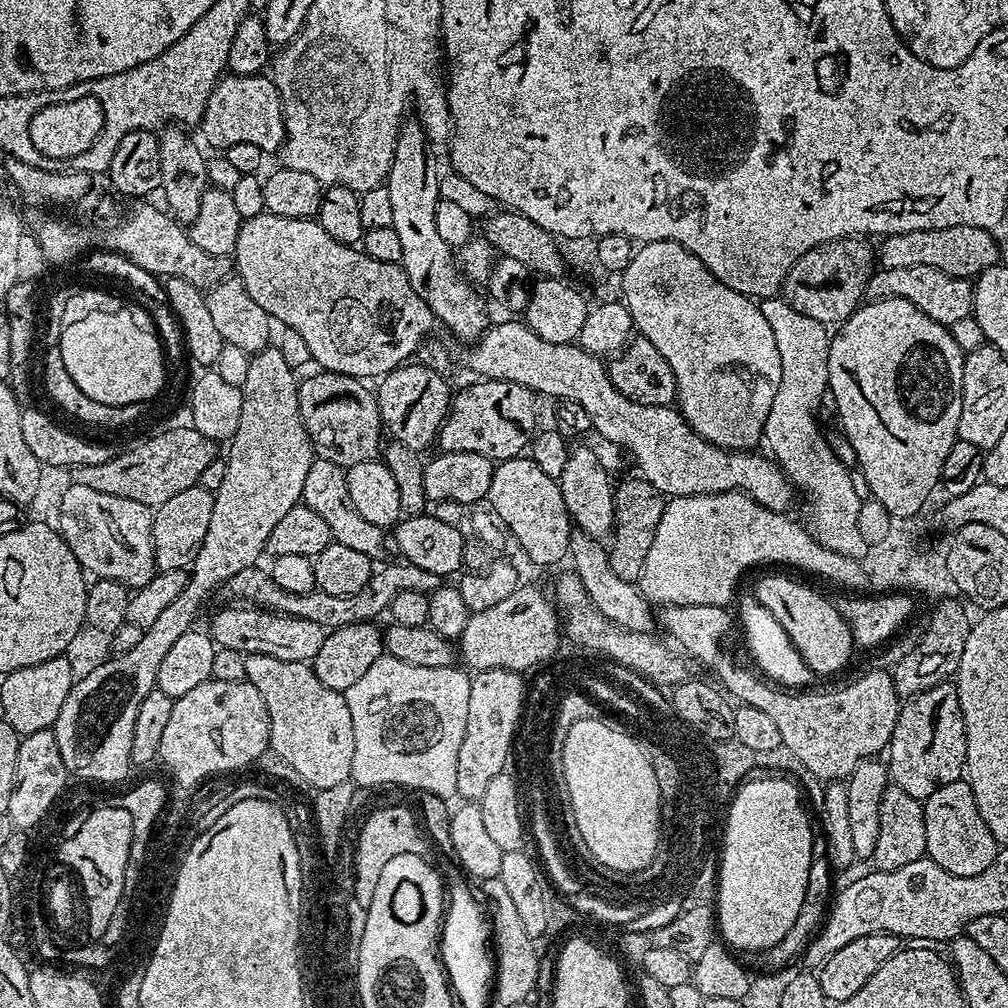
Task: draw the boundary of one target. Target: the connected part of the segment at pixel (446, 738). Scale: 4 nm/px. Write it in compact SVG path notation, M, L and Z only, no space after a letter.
M387 654L380 656L346 693L350 722L354 722L354 762L351 779L372 788L375 784L401 784L407 790L438 794L451 801L458 786L458 750L466 738L466 713L470 710L472 676L463 667L410 666Z

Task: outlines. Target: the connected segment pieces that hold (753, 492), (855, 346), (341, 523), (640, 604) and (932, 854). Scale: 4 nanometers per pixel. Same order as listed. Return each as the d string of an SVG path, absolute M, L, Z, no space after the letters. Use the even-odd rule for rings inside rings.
M504 319L508 320L487 327L478 342L468 348L468 364L477 377L518 382L518 386L526 386L540 398L552 396L553 401L578 402L590 417L592 432L625 448L636 459L642 479L666 498L737 491L745 492L771 512L784 512L791 506L794 485L775 460L759 456L756 450L729 450L706 442L675 407L642 406L618 394L608 377L605 361L585 352L579 343L546 342L546 338L538 338L519 319Z
M902 298L868 300L861 303L860 307L849 314L848 319L835 329L831 342L828 392L830 400L832 396L833 402L836 403L836 416L840 419L841 426L844 427L844 436L848 439L853 454L856 455L856 464L860 467L861 474L864 475L864 484L869 492L867 495L881 503L892 518L921 515L925 511L924 503L931 498L932 491L937 491L942 474L942 462L946 462L946 454L950 454L950 446L954 446L954 442L958 439L956 435L958 417L962 414L962 366L966 353L958 346L958 342L954 342L949 325L934 322L934 318L922 314L918 306Z
M313 459L310 471L306 473L306 486L302 503L314 514L318 514L330 526L330 534L335 543L350 546L350 550L358 550L373 560L379 561L379 556L384 552L385 529L374 526L354 510L346 490L346 470L329 460Z
M573 531L568 543L568 556L572 564L571 571L582 578L582 586L586 586L586 594L590 594L590 602L610 618L618 626L635 632L655 633L658 628L658 620L654 615L654 608L645 600L643 591L633 581L618 578L608 561L609 549L603 543L597 542L585 532ZM653 611L653 612L652 612Z
M961 778L934 790L934 794L923 801L923 806L927 859L938 862L942 870L959 876L982 874L982 870L994 862L998 845L994 834L990 834L990 826L986 826L982 814L978 814L978 802L974 802L974 790L967 779Z

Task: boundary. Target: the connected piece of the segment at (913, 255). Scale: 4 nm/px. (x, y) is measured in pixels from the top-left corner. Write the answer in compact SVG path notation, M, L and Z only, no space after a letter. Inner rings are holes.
M946 226L934 230L910 230L906 234L883 237L878 244L878 264L882 268L934 266L942 274L972 280L1001 263L1000 244L993 233L978 226Z

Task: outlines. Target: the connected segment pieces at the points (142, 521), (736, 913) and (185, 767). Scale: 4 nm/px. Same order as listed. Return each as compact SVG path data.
M69 483L67 487L68 489L60 496L58 531L70 546L74 558L78 558L81 568L93 577L113 580L129 590L146 586L146 582L150 582L150 578L158 571L152 545L153 509L147 508L142 502L130 502L130 498L114 498L114 494L89 490L87 486Z
M776 776L752 779L745 779L739 785L726 809L718 861L718 895L714 901L719 935L723 943L740 954L761 952L774 946L774 942L782 942L786 930L794 926L794 918L798 918L798 910L802 910L802 898L806 898L806 882L814 855L814 824L808 821L799 790L790 781L779 780Z
M211 679L172 701L158 760L168 767L169 774L182 787L192 788L207 776L255 765L269 748L268 715L262 694L247 680L218 682Z

